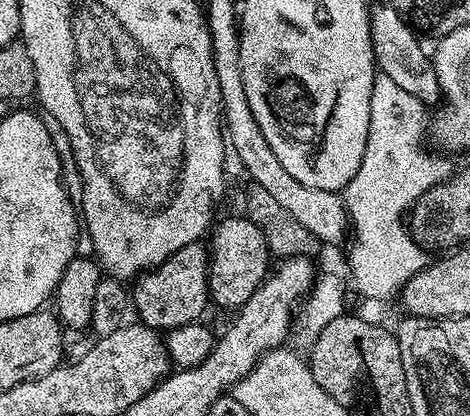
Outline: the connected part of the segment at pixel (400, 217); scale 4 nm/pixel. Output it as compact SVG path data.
M377 73L374 80L374 92L370 92L370 132L366 140L366 152L354 180L342 191L344 208L348 212L350 223L350 242L348 266L352 269L352 278L356 286L368 298L388 298L399 295L408 281L428 265L430 258L423 246L420 246L409 234L406 215L427 189L452 177L454 167L444 158L435 158L420 145L426 142L426 131L430 126L429 115L424 115L425 103L419 102L410 92L398 88L390 76Z

